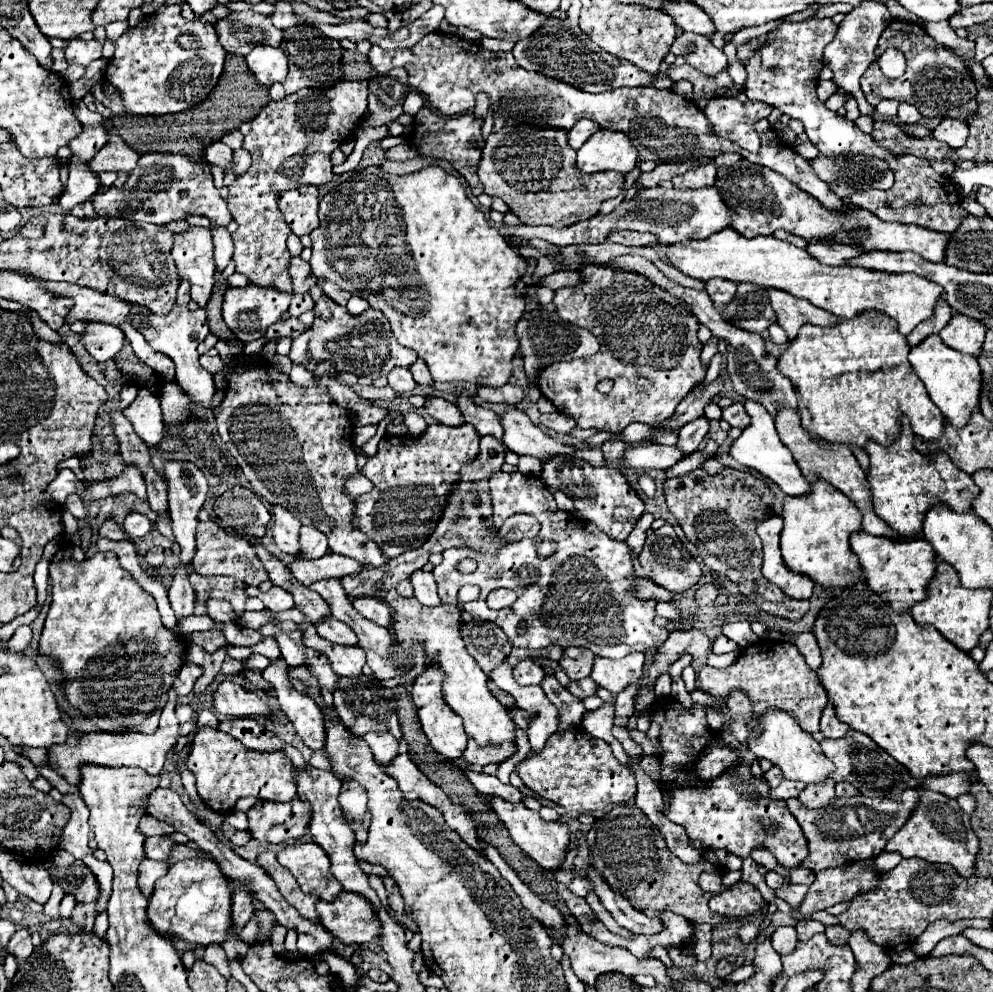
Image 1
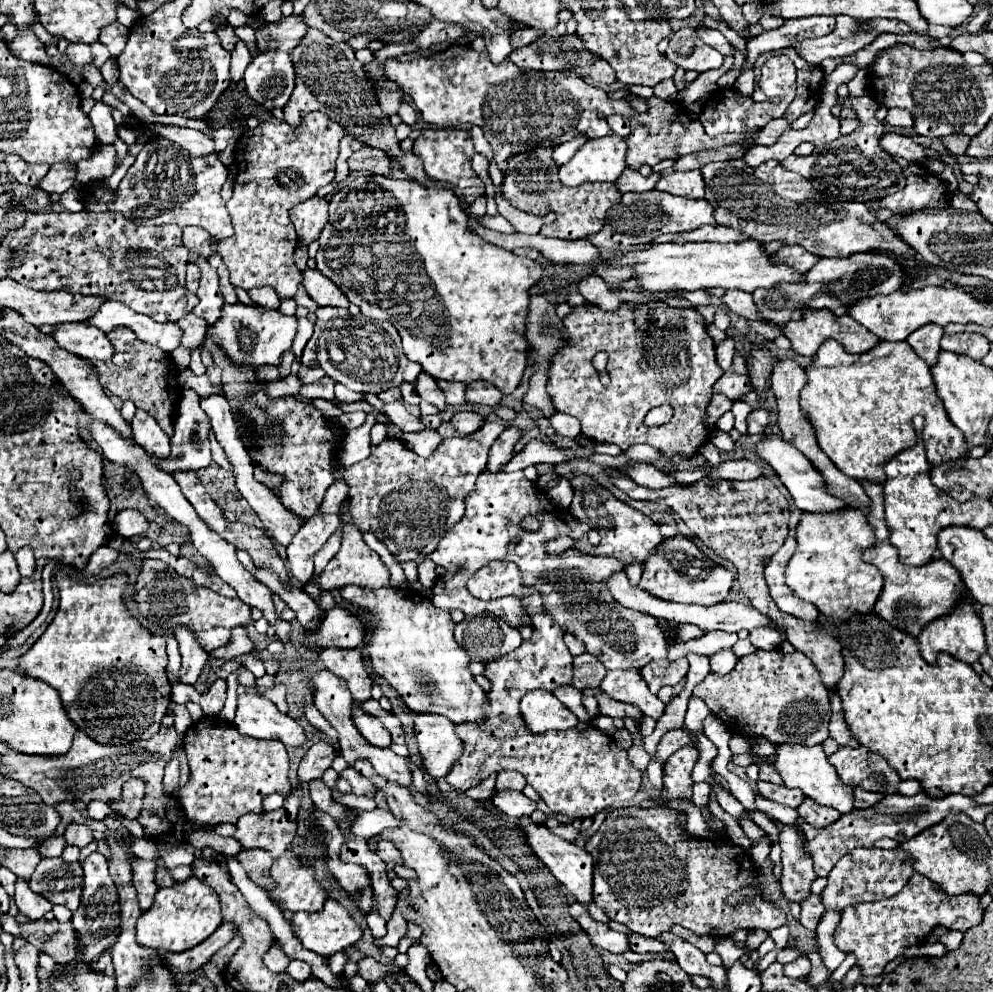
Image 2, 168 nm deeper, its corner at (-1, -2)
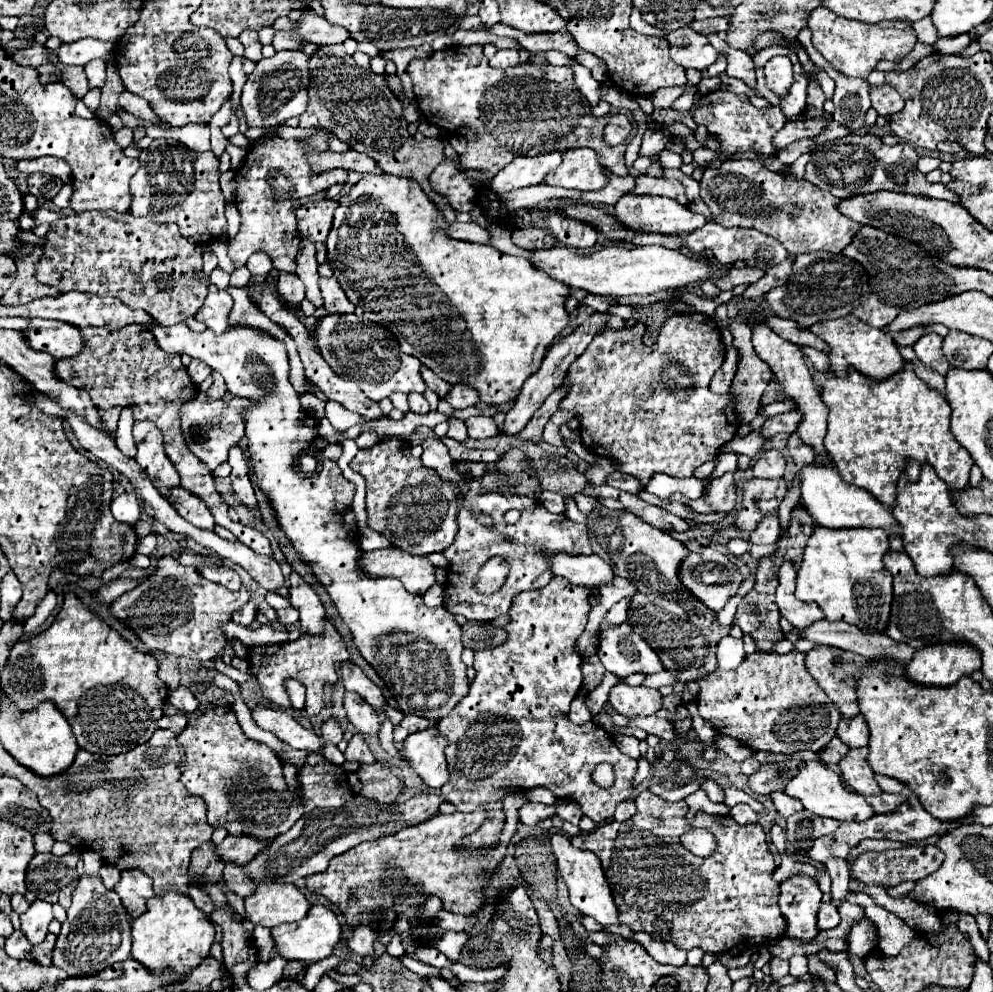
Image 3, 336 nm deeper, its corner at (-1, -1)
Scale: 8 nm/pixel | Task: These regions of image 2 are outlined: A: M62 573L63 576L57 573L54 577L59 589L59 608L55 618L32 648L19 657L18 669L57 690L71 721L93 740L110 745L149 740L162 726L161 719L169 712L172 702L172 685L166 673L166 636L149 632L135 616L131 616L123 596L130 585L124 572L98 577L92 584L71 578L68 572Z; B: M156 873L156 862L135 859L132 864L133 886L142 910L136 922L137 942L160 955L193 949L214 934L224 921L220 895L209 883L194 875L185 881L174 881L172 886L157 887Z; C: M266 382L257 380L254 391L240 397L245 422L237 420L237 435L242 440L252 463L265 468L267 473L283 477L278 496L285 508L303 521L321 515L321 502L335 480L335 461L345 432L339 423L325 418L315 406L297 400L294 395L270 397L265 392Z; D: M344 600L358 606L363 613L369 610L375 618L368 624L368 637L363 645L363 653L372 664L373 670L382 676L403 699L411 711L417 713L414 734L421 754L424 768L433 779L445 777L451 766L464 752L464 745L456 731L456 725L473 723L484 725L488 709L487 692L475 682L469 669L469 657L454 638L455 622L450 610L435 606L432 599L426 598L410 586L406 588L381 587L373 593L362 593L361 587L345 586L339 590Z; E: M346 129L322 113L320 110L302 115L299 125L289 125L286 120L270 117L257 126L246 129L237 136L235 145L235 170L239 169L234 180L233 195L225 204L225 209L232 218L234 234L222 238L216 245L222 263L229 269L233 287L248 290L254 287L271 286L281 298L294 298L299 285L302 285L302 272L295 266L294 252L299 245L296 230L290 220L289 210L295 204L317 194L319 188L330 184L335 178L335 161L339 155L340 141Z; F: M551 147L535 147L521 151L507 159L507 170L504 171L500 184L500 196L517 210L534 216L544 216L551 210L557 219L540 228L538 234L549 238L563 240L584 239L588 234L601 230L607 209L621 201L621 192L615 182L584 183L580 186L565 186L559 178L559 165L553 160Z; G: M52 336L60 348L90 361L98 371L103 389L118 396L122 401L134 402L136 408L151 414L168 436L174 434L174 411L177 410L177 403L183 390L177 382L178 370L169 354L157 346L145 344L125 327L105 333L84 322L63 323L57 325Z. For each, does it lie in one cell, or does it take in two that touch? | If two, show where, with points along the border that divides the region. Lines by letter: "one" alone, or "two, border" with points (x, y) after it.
A: one
B: two, border (159, 887), (154, 894), (150, 906), (142, 912)
C: one
D: two, border (417, 713), (423, 711), (441, 714), (455, 725)
E: one
F: one
G: two, border (106, 333), (114, 347), (112, 356), (108, 359), (90, 361)

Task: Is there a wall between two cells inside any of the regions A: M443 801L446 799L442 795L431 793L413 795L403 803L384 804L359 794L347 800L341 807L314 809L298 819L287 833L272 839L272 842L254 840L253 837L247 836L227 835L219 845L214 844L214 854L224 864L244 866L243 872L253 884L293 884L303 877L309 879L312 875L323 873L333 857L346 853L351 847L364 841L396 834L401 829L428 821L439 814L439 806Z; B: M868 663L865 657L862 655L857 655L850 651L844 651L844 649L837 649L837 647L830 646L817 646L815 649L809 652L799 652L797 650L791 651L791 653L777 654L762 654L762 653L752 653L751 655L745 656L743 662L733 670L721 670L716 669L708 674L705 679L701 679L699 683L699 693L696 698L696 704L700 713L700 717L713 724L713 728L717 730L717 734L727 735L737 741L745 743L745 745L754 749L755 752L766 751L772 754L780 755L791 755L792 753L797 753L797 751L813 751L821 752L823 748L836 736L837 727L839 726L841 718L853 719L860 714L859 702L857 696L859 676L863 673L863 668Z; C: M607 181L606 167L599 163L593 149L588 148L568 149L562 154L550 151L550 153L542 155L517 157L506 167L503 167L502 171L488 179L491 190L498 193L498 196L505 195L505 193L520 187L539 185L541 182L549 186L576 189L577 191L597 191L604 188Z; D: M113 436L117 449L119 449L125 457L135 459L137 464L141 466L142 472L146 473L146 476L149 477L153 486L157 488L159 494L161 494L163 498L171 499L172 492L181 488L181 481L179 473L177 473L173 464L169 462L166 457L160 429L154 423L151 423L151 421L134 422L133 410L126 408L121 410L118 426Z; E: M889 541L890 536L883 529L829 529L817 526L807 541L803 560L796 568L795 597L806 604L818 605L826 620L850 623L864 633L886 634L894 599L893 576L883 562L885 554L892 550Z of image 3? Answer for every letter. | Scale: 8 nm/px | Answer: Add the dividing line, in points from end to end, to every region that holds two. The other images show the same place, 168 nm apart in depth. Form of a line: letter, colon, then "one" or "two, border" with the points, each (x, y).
A: two, border (270, 843), (256, 854), (243, 865)
B: two, border (806, 653), (804, 656), (806, 670), (832, 702), (841, 717)
C: two, border (562, 154), (560, 162), (545, 175), (544, 181)
D: two, border (134, 422), (132, 437), (136, 445), (135, 458)
E: one

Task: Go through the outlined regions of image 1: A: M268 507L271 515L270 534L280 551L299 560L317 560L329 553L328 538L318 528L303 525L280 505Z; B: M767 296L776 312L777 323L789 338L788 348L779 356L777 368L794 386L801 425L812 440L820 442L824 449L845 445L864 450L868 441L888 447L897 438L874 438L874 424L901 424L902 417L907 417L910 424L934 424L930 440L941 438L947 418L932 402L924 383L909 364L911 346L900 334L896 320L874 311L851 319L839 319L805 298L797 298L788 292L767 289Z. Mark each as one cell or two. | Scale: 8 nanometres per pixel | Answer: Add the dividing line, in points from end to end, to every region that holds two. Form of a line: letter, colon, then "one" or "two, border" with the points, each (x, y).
A: two, border (303, 525), (298, 530), (299, 548), (295, 557)
B: two, border (841, 320), (830, 326), (806, 323), (798, 331), (796, 337), (789, 341)

